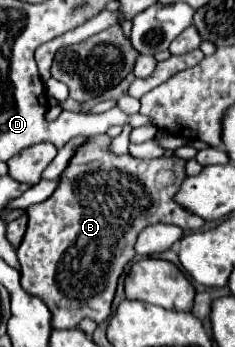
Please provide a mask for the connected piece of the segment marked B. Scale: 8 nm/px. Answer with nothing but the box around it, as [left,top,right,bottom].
[17,135,203,329]

